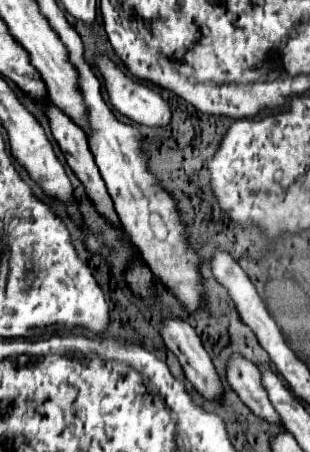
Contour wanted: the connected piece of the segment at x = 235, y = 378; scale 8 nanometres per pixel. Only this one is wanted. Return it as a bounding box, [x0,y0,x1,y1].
[226,354,280,422]

